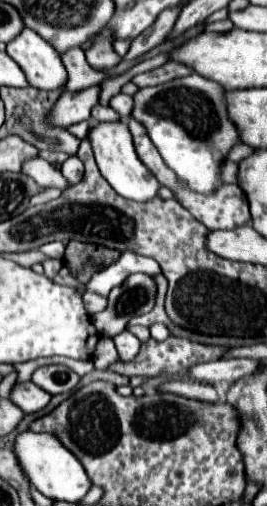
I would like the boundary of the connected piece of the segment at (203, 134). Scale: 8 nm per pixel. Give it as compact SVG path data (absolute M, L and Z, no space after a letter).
M197 73L157 87L143 87L133 95L131 117L139 121L163 161L197 193L211 193L221 185L219 169L229 149L239 143L237 129L227 117L223 89Z

